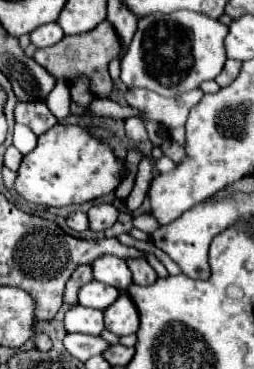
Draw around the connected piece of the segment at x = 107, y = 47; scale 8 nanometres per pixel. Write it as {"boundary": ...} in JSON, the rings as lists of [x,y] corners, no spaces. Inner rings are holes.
{"boundary":[[[103,20],[91,32],[77,34],[77,36],[65,36],[55,46],[39,48],[35,52],[35,56],[33,56],[33,60],[37,64],[41,64],[55,78],[71,80],[71,78],[75,78],[79,74],[87,74],[95,84],[93,92],[97,92],[97,96],[107,96],[111,92],[111,76],[107,72],[107,66],[109,66],[109,62],[113,58],[119,58],[121,54],[123,54],[121,40],[117,40],[117,32],[113,32],[113,24],[109,24],[109,20]]]}

